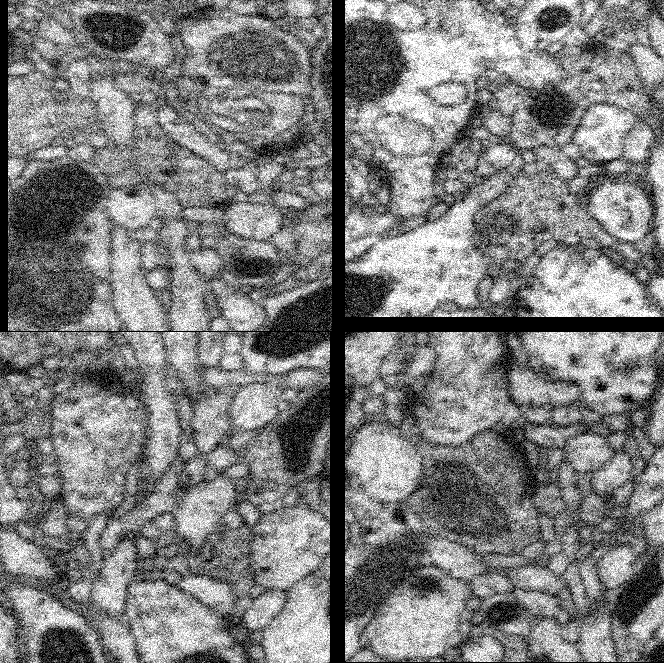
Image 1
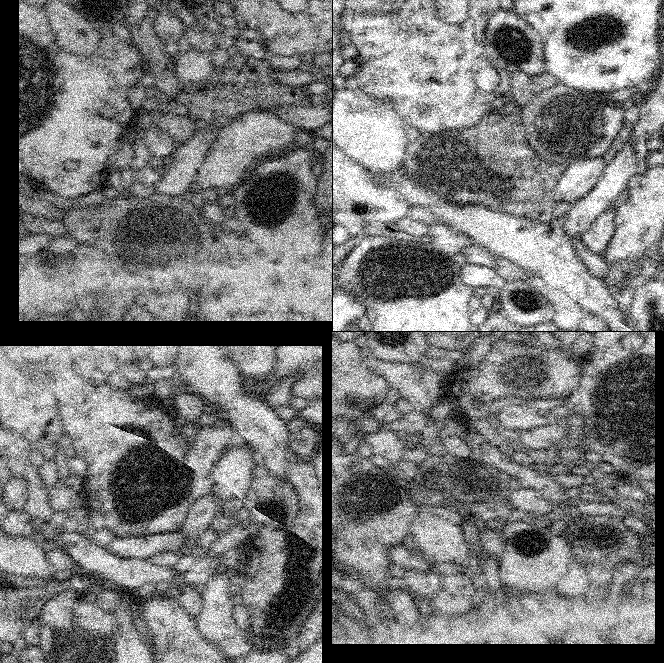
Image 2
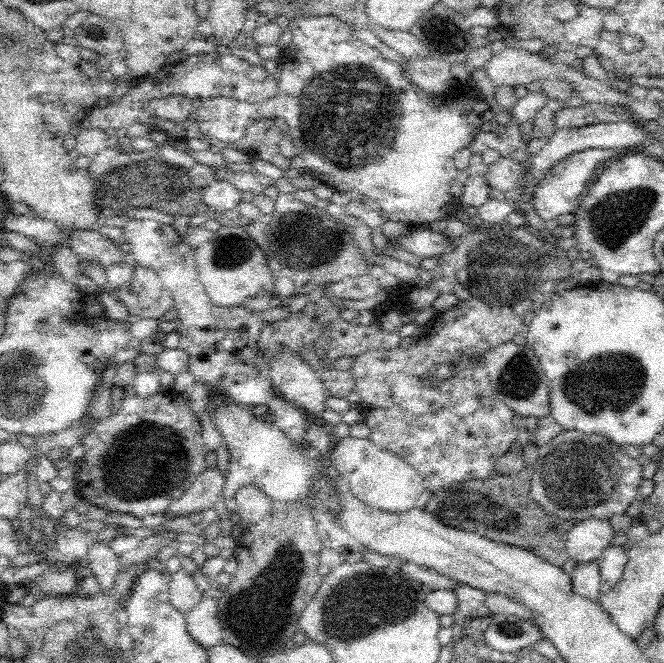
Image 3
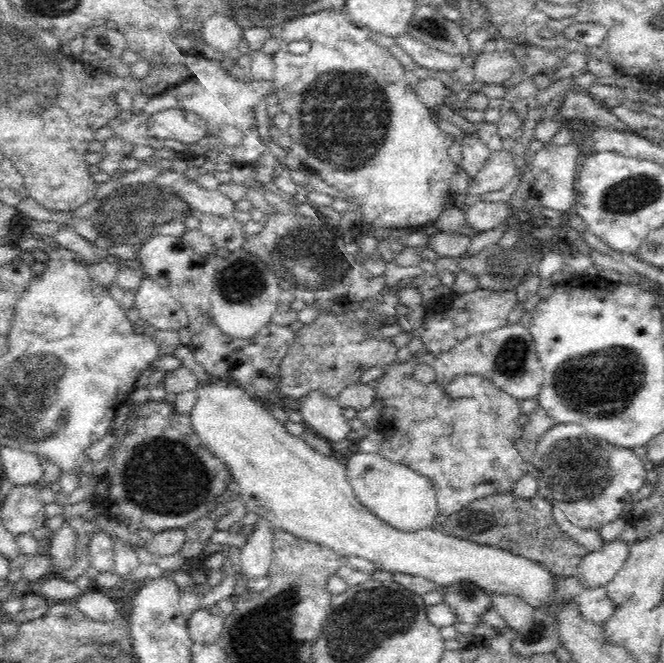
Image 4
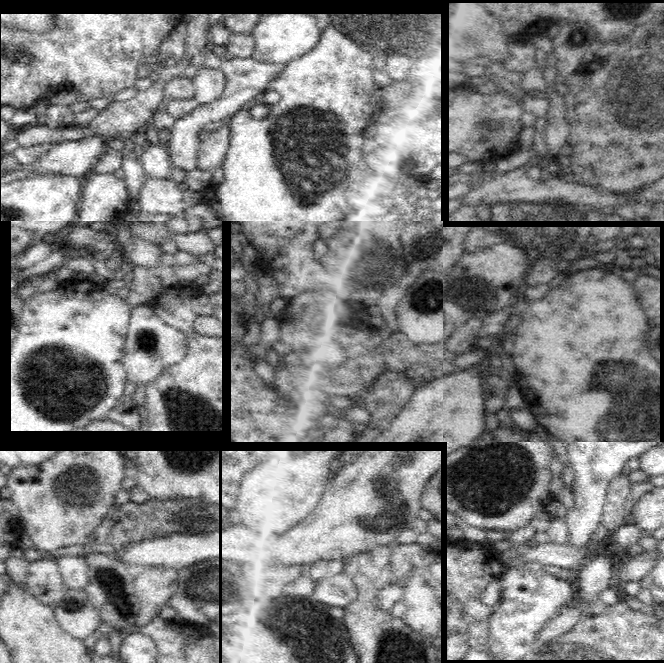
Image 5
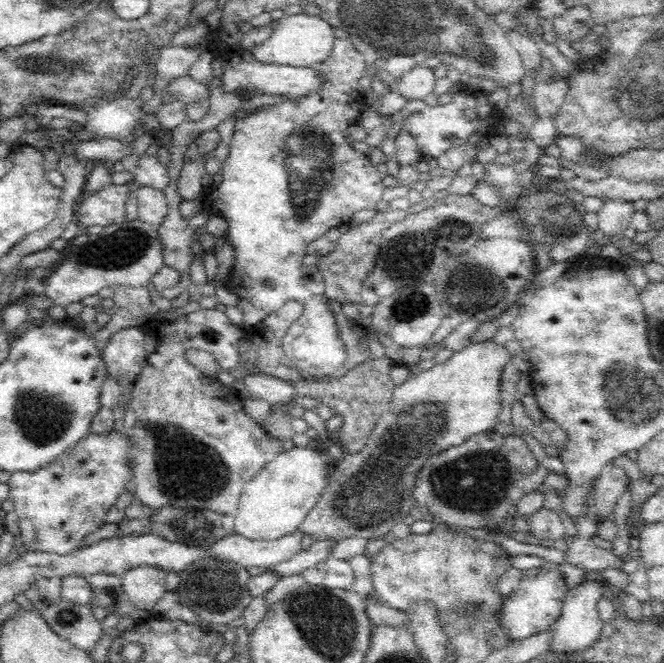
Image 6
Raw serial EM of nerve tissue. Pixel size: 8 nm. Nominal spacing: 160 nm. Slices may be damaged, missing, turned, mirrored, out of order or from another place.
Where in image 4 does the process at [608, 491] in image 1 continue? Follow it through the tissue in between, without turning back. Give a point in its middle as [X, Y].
[597, 569]

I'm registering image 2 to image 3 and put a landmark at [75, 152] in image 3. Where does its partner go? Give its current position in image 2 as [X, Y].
[372, 456]

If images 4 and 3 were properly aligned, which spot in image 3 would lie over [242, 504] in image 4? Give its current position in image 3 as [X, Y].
[233, 493]

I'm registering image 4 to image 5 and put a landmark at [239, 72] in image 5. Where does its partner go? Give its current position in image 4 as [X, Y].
[416, 56]

